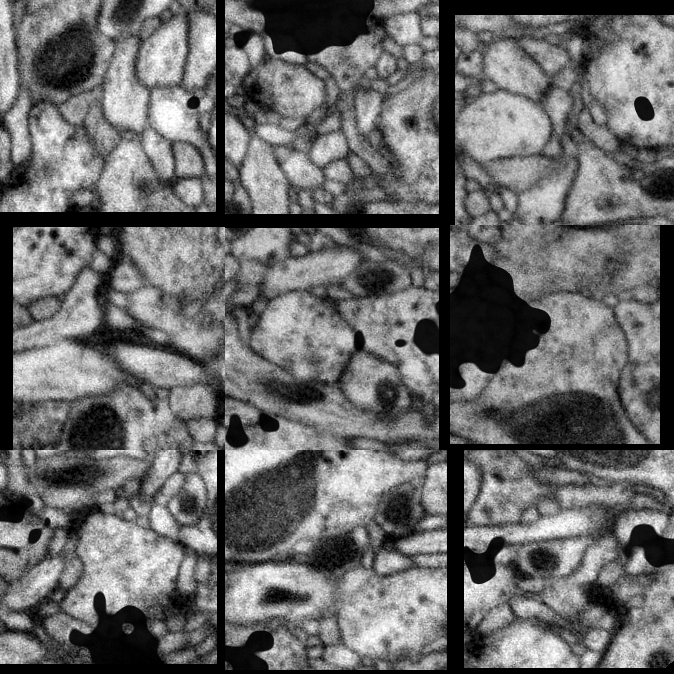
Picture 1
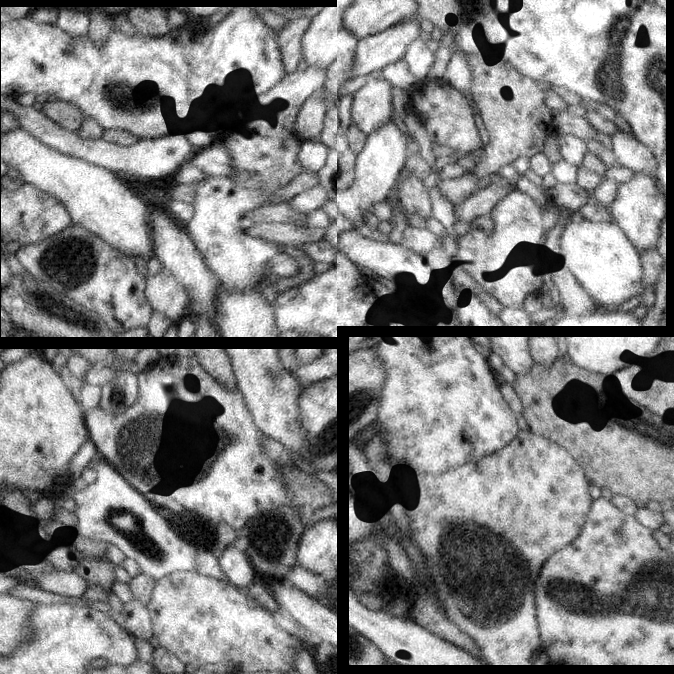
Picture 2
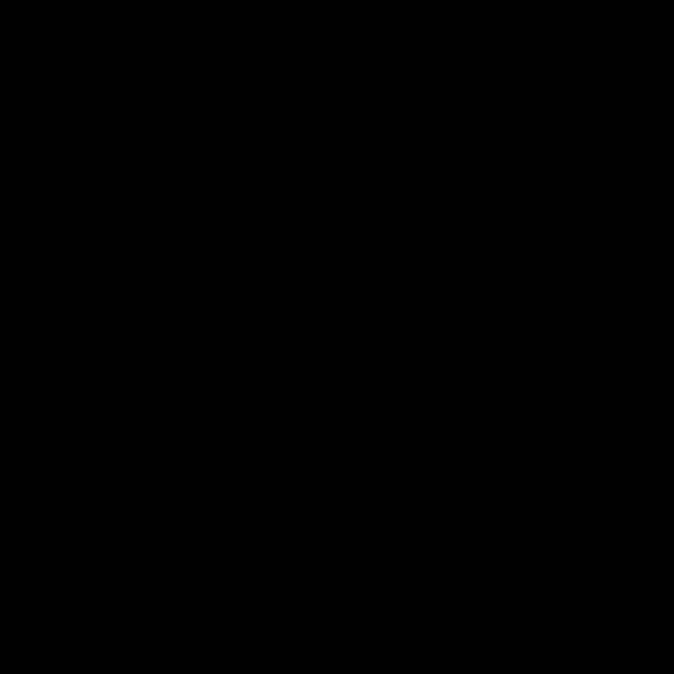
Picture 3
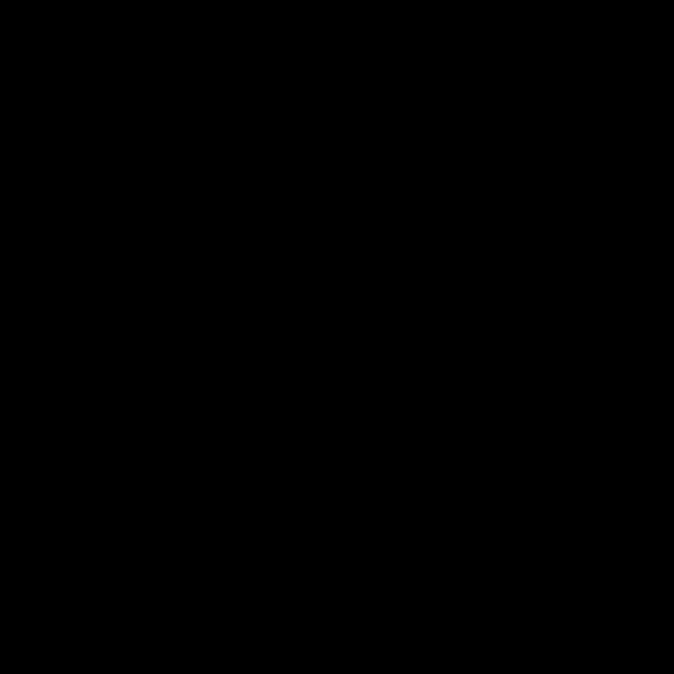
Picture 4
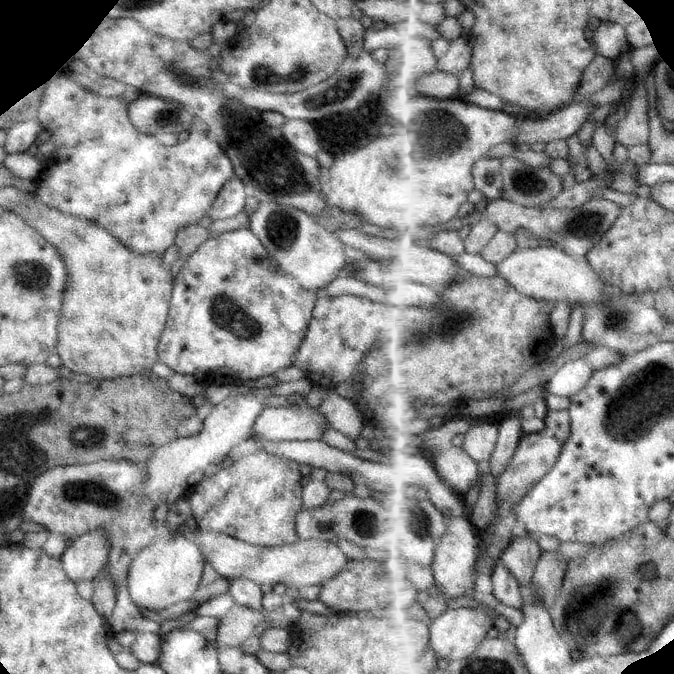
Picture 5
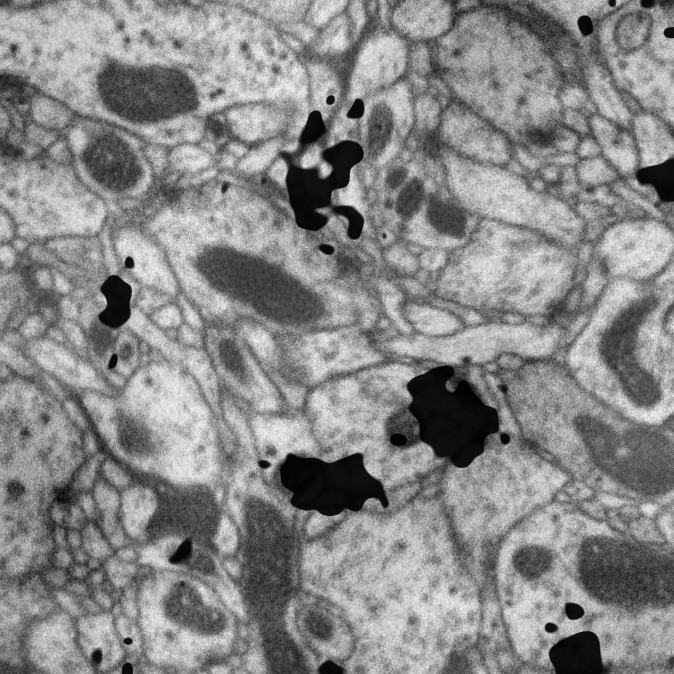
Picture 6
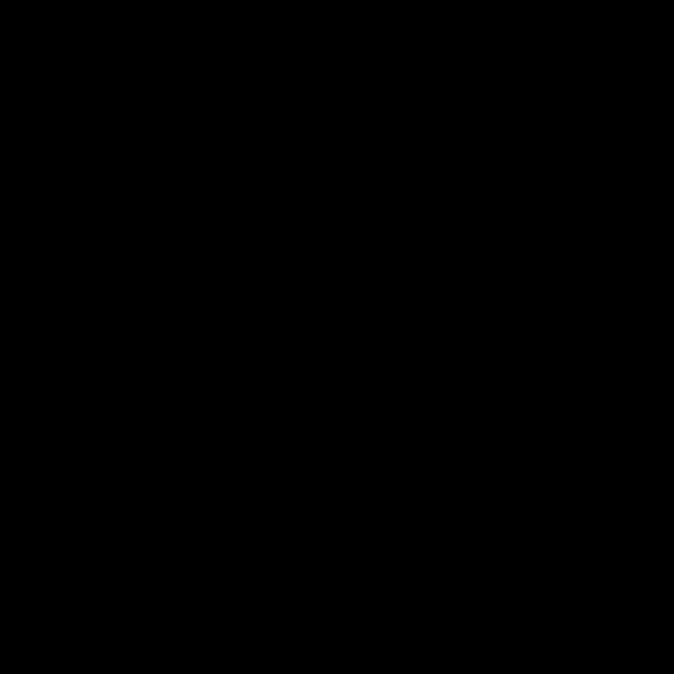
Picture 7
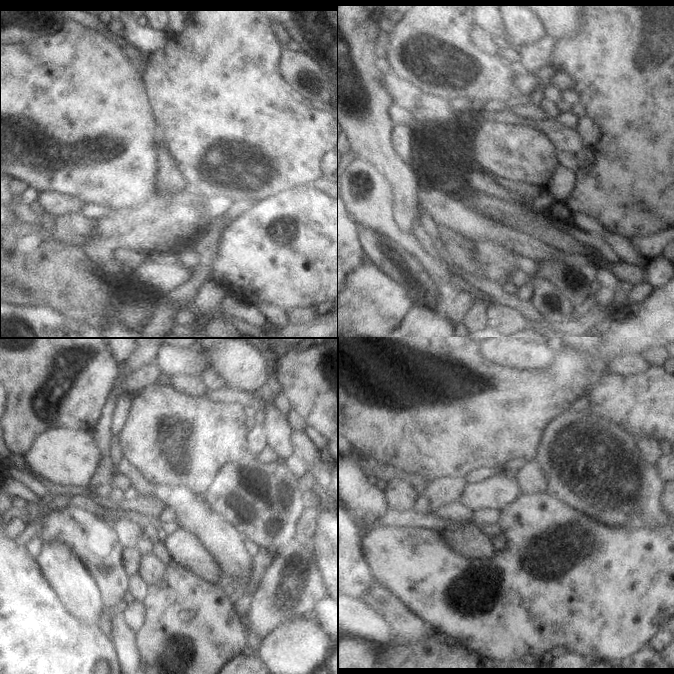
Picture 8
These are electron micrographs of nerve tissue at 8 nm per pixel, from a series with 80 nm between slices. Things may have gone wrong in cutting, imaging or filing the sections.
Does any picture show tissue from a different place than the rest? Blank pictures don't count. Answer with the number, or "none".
none

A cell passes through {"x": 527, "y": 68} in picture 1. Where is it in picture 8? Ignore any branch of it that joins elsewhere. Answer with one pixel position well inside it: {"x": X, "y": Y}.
{"x": 78, "y": 591}

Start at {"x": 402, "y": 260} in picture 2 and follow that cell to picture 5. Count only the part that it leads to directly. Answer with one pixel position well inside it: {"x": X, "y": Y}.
{"x": 300, "y": 422}

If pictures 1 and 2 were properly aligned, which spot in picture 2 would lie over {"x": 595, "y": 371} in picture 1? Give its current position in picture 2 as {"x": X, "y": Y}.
{"x": 541, "y": 536}

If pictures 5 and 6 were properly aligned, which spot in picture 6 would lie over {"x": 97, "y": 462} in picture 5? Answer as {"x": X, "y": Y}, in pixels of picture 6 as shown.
{"x": 604, "y": 397}

